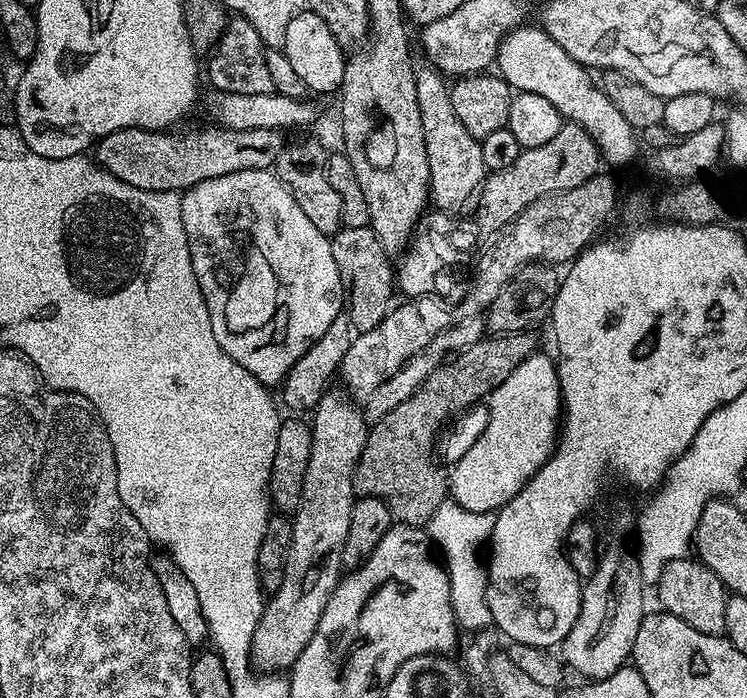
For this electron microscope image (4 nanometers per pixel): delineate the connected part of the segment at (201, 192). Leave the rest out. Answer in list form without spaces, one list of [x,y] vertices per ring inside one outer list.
[[[263,168],[262,170],[238,170],[238,174],[222,174],[222,178],[210,178],[206,182],[198,182],[198,186],[189,188],[181,195],[182,226],[186,226],[186,238],[190,246],[190,258],[194,266],[194,274],[198,278],[198,286],[206,298],[206,310],[210,314],[210,326],[214,330],[214,338],[218,338],[218,346],[238,362],[238,366],[246,366],[258,382],[265,386],[280,386],[284,383],[287,372],[303,356],[309,355],[312,347],[323,335],[330,330],[330,324],[341,319],[345,311],[344,287],[338,270],[338,262],[334,262],[332,242],[329,237],[317,229],[306,218],[301,207],[294,200],[294,195],[286,185],[279,180],[275,171]]]

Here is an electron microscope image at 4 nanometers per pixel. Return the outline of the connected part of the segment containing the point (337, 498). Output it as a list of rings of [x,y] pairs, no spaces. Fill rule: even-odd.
[[[325,391],[310,416],[312,425],[310,466],[306,466],[300,505],[296,507],[291,517],[292,537],[284,563],[284,581],[276,592],[271,593],[264,607],[264,614],[254,630],[252,663],[264,674],[280,674],[291,669],[298,654],[306,650],[306,642],[314,638],[314,630],[318,630],[318,622],[322,622],[322,610],[326,610],[330,594],[334,594],[342,579],[344,568],[342,550],[346,546],[346,534],[350,531],[350,510],[358,498],[356,491],[352,489],[352,479],[358,466],[358,458],[366,446],[370,424],[364,419],[363,411],[343,391],[340,391],[341,393],[332,391]]]

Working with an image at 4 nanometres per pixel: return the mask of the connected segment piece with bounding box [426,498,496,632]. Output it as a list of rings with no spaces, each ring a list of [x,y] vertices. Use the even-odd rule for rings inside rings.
[[[445,498],[443,502],[438,506],[438,510],[434,510],[434,514],[430,519],[428,519],[428,523],[426,525],[426,531],[430,537],[431,543],[433,545],[436,544],[440,547],[440,552],[444,555],[444,561],[442,560],[443,567],[446,569],[448,573],[448,581],[450,582],[450,598],[452,599],[452,609],[454,610],[454,614],[456,615],[457,625],[461,629],[469,628],[470,631],[476,632],[479,628],[489,627],[492,624],[492,615],[490,614],[490,610],[488,609],[488,570],[487,567],[482,563],[482,556],[480,560],[480,547],[487,545],[492,538],[492,531],[494,530],[494,522],[496,521],[496,512],[471,512],[470,510],[466,510],[460,504],[457,504],[455,500],[451,498]]]

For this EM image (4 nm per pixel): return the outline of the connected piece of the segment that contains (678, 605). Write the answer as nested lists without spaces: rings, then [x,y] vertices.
[[[685,558],[672,560],[662,570],[660,580],[654,586],[654,592],[660,599],[659,607],[671,616],[682,618],[694,630],[702,630],[702,634],[724,636],[726,626],[726,606],[728,605],[729,591],[723,582],[699,559]]]

